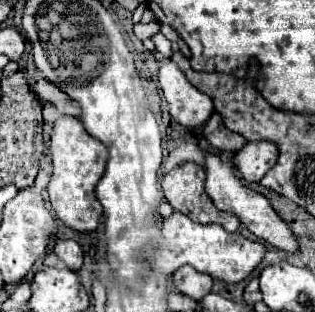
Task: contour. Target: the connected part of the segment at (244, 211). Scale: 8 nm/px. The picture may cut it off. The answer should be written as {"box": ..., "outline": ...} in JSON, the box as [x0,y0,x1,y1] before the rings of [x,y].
{"box":[205,155,299,255],"outline":[[[207,155],[207,181],[205,181],[205,191],[207,191],[207,195],[213,199],[213,203],[221,211],[227,211],[227,213],[237,215],[241,219],[241,223],[247,225],[247,229],[255,237],[271,243],[273,247],[277,247],[281,251],[295,253],[295,255],[299,253],[299,243],[297,243],[297,237],[291,231],[291,227],[275,213],[275,209],[271,207],[271,203],[261,193],[257,193],[257,191],[241,185],[241,181],[233,173],[231,161],[225,163],[217,155]]]}

